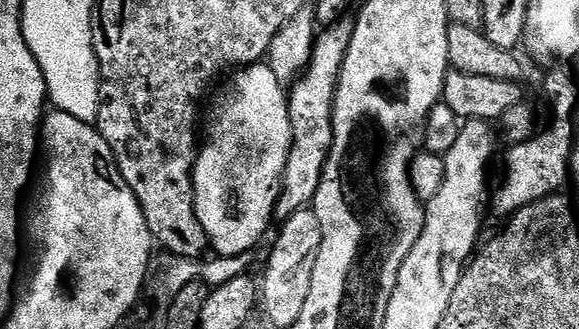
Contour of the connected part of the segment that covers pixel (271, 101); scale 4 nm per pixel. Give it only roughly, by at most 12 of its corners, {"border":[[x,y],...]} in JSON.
{"border":[[262,62],[206,112],[195,208],[210,250],[251,251],[291,152],[288,92]]}

